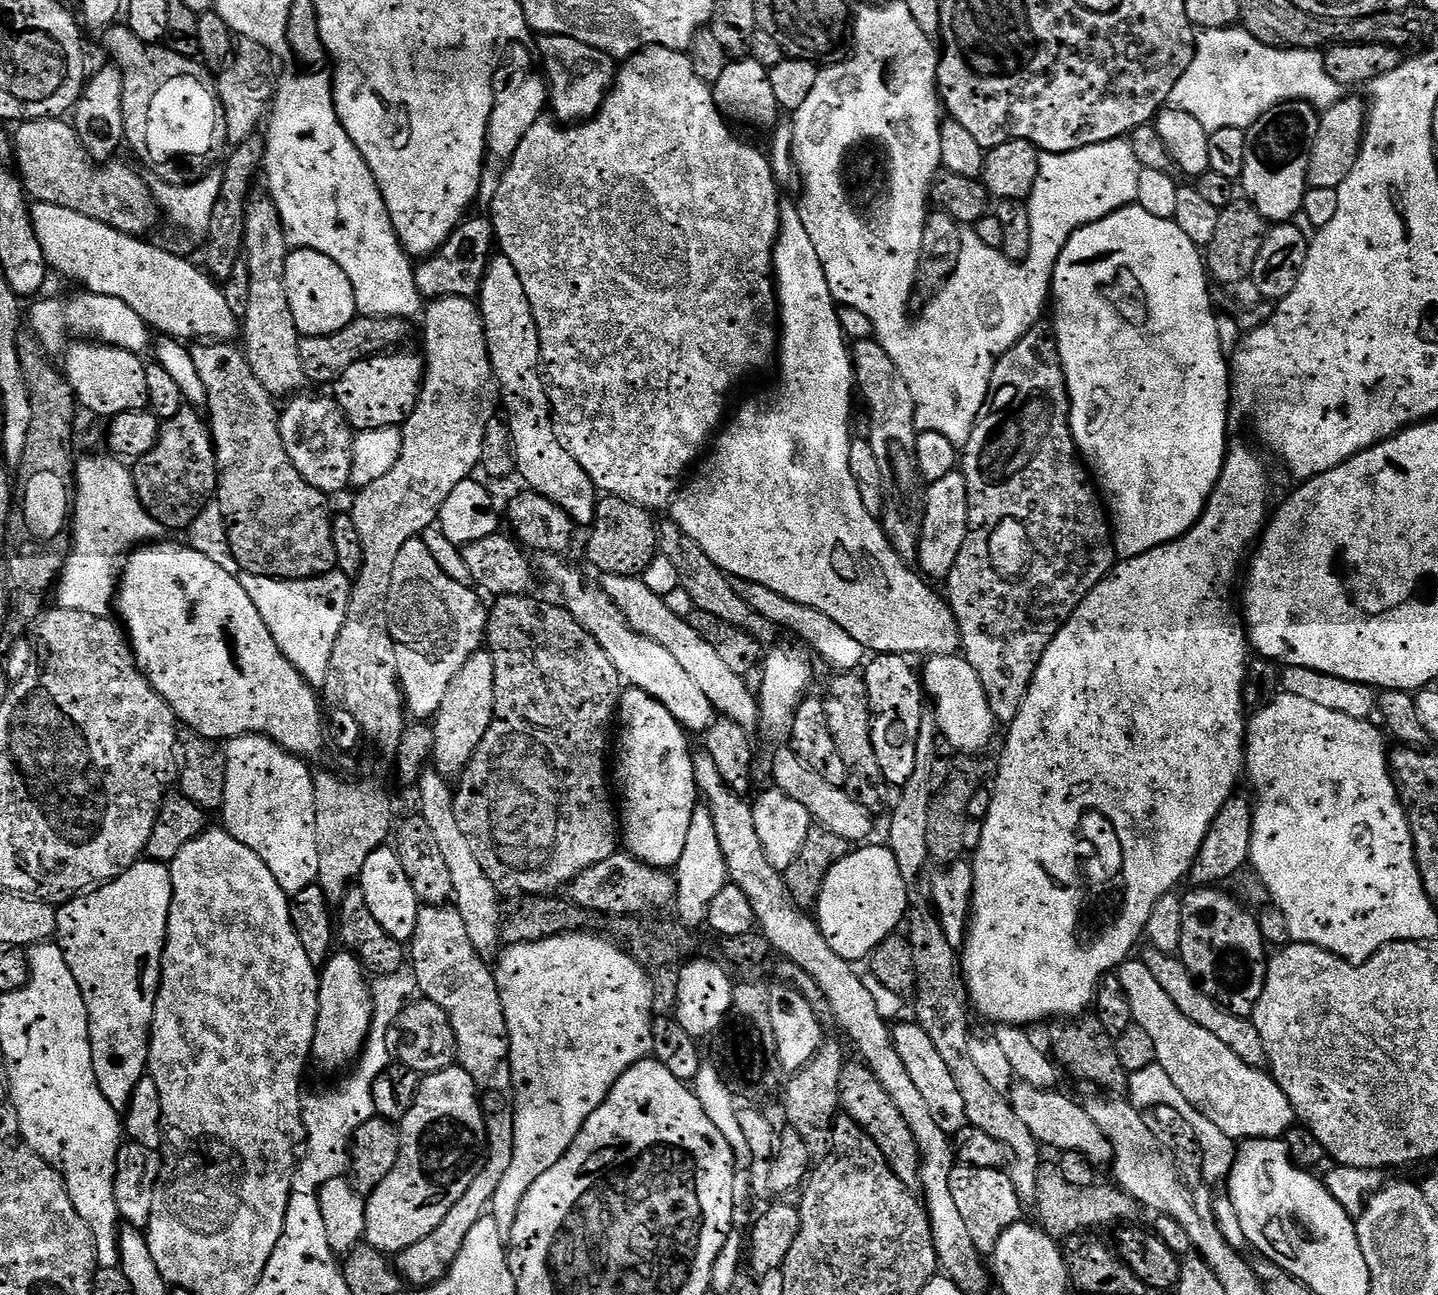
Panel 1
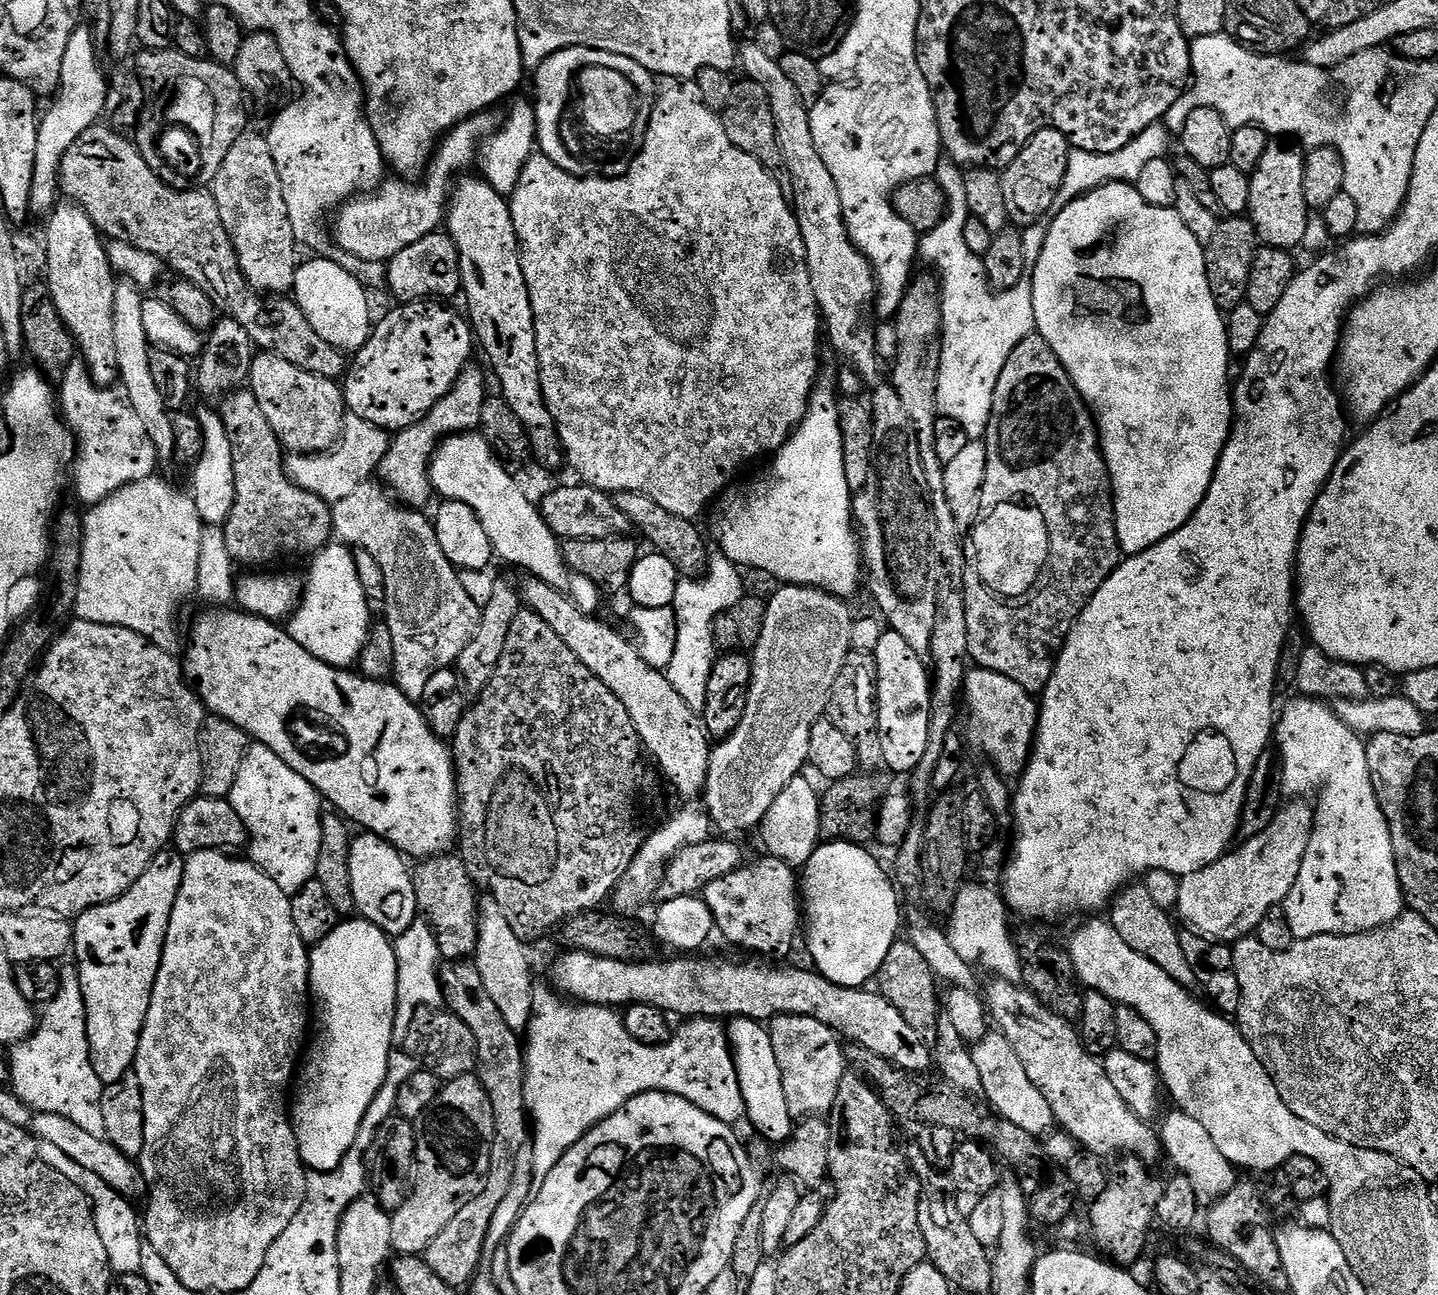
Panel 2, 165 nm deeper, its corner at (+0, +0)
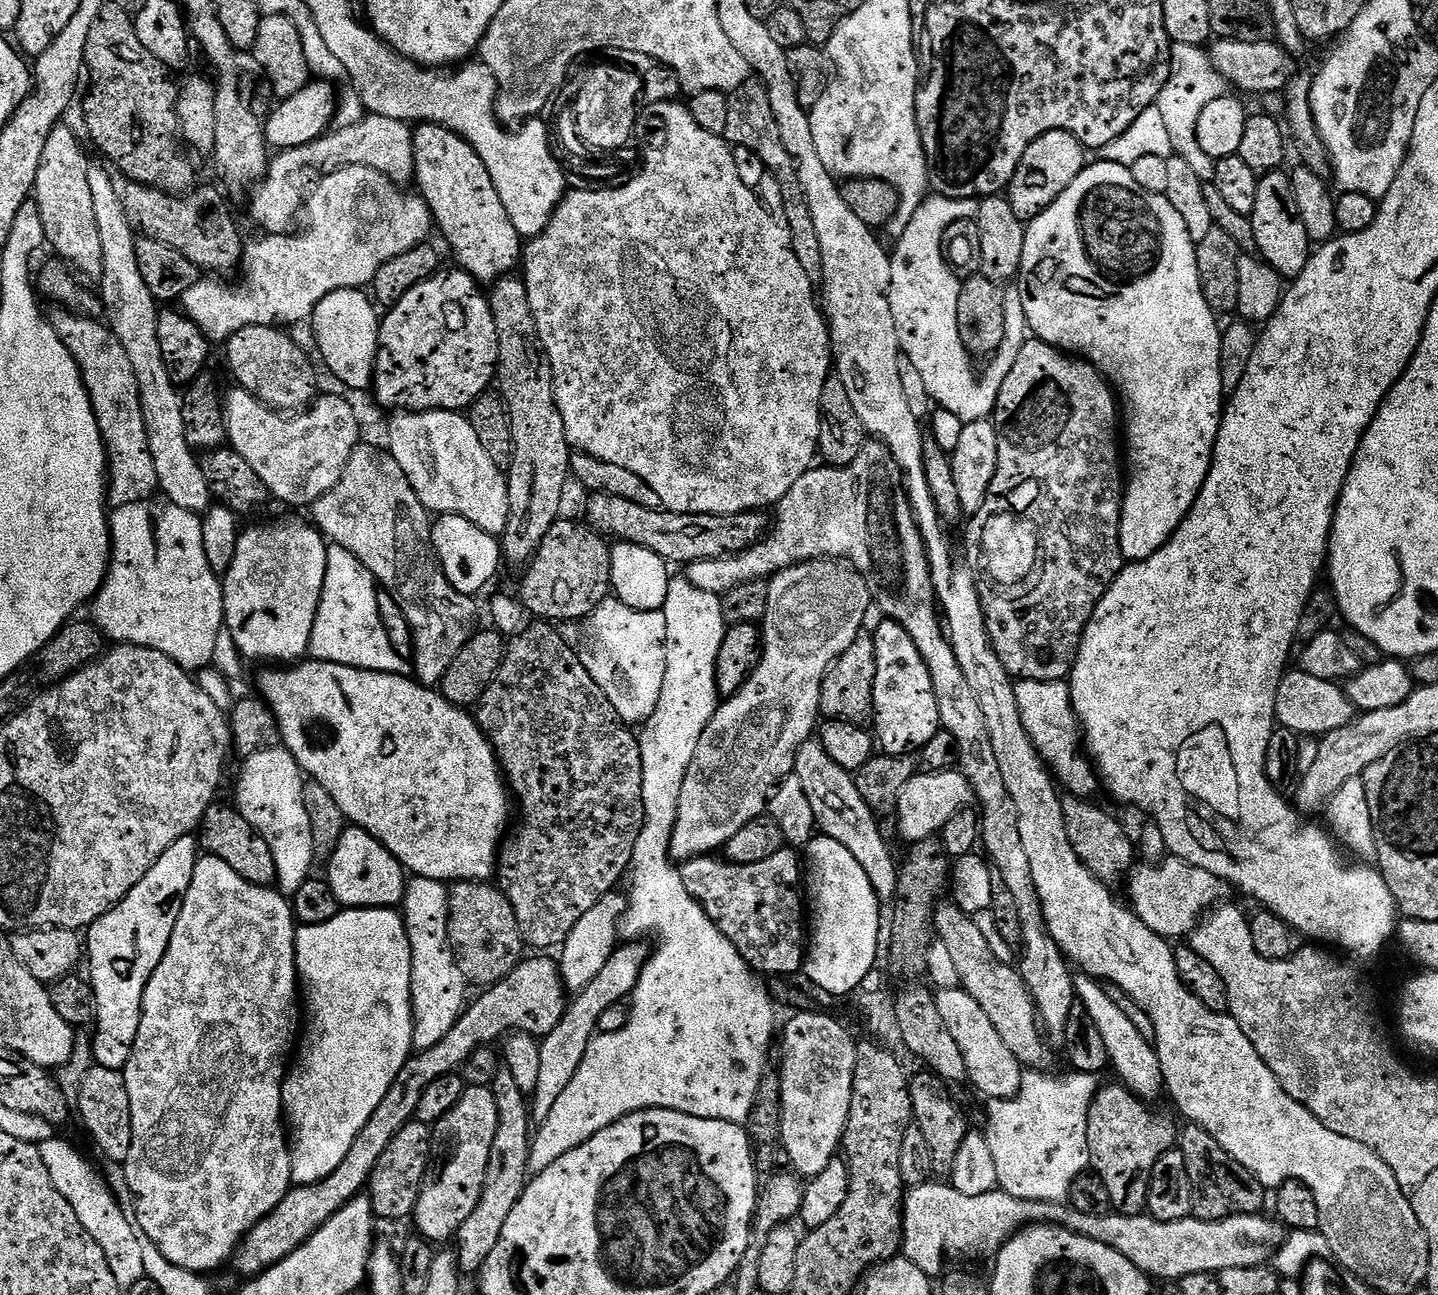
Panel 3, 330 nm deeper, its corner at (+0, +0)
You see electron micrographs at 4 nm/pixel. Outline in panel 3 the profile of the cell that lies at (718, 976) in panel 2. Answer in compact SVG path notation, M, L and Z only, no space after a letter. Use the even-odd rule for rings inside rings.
M548 954L530 956L521 959L520 965L514 970L510 970L510 974L505 980L485 987L481 991L484 993L469 1008L467 1005L461 1011L456 1025L450 1030L450 1034L446 1034L446 1038L442 1038L442 1042L430 1046L430 1050L422 1050L408 1057L402 1070L398 1070L398 1078L394 1078L394 1082L390 1082L390 1090L386 1090L386 1098L382 1098L382 1102L378 1102L378 1110L374 1110L374 1114L370 1114L370 1122L366 1122L366 1126L358 1134L358 1138L354 1138L354 1146L350 1146L350 1154L346 1154L346 1158L342 1158L342 1166L338 1166L338 1170L334 1170L334 1174L330 1174L317 1184L301 1184L289 1188L288 1193L282 1198L282 1202L278 1202L276 1209L246 1233L243 1240L240 1241L240 1245L236 1247L235 1256L230 1261L231 1267L236 1267L235 1271L241 1277L258 1276L267 1268L272 1268L278 1262L285 1260L294 1250L301 1248L330 1217L338 1214L338 1210L342 1210L355 1196L361 1195L367 1189L370 1178L374 1174L374 1166L378 1166L378 1158L382 1158L386 1146L390 1146L390 1142L394 1142L394 1134L398 1134L398 1130L402 1130L402 1126L406 1126L414 1119L418 1110L418 1102L422 1102L422 1094L426 1094L426 1088L430 1086L430 1082L438 1082L438 1078L453 1075L457 1070L463 1069L465 1062L470 1058L470 1054L474 1054L476 1048L495 1045L497 1042L503 1041L509 1034L517 1032L525 1032L528 1036L543 1038L546 1034L550 1034L550 1030L554 1030L554 1026L558 1026L558 1022L562 1022L570 1000L566 995L564 979L560 977L559 963L553 957L551 960L548 957L551 955Z

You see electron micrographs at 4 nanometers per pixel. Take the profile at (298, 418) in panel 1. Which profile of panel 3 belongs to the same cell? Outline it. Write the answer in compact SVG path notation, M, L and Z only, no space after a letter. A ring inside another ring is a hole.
M251 324L226 342L228 368L236 375L235 383L268 408L288 414L293 410L304 410L318 395L316 368L308 356L287 336L287 331L266 324Z

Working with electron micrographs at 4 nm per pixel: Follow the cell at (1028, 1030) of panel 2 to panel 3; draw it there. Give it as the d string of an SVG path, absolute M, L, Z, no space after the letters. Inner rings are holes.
M941 902L936 907L936 927L939 943L945 944L958 970L960 987L986 1010L986 1018L994 1022L994 1030L998 1030L1002 1042L1010 1049L1010 1054L1018 1058L1022 1066L1029 1069L1043 1069L1048 1060L1048 1048L1040 1037L1042 1025L1036 1014L1036 1004L1032 1001L1026 982L1020 977L1019 971L1012 964L1003 964L990 950L990 942L986 942L986 934L978 930L975 919L963 912L953 902Z

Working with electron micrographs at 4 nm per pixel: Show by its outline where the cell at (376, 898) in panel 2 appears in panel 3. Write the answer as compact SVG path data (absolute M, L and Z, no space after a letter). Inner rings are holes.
M355 826L345 827L342 838L334 850L331 860L327 861L326 879L334 890L338 902L345 908L391 908L395 909L403 901L406 872L401 864L382 846L382 842L374 839L366 830Z

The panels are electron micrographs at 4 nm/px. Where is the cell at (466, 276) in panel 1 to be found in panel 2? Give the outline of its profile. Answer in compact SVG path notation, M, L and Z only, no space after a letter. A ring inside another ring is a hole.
M437 230L418 238L406 250L398 250L394 258L386 264L386 288L400 304L412 304L416 300L429 298L448 298L461 291L460 255L458 246L452 241L447 231Z

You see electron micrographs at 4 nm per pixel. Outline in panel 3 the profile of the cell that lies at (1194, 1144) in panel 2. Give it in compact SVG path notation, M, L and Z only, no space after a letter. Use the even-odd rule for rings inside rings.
M1083 974L1075 977L1076 999L1086 1006L1090 1018L1094 1018L1094 1026L1098 1026L1098 1031L1102 1033L1102 1043L1106 1046L1106 1054L1110 1061L1111 1071L1116 1071L1119 1083L1139 1096L1145 1102L1153 1102L1165 1091L1164 1075L1160 1059L1156 1053L1153 1041L1142 1038L1138 1030L1134 1027L1134 1022L1110 1002L1110 991L1101 981Z

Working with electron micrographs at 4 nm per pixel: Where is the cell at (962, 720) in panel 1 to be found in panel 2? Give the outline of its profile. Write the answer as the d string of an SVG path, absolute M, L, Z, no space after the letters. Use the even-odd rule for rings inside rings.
M973 667L964 680L962 700L968 703L972 732L981 750L993 760L989 761L996 771L1005 778L1023 776L1028 759L1032 757L1032 745L1036 743L1036 727L1040 721L1037 697L1018 686L1018 682L1010 682L1006 674Z

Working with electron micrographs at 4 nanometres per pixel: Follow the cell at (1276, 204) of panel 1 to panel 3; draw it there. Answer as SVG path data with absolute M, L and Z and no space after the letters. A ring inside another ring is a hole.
M1287 171L1268 172L1260 177L1258 202L1254 202L1250 219L1254 226L1256 252L1260 259L1265 260L1282 278L1300 276L1302 270L1306 270L1310 241L1306 226L1298 214L1298 202L1294 202L1294 186Z

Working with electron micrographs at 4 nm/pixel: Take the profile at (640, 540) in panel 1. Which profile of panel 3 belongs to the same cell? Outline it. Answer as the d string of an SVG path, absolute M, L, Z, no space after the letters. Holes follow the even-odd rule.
M561 518L542 538L542 546L538 546L524 574L518 599L525 612L544 622L583 621L612 592L612 550L609 541L587 523Z

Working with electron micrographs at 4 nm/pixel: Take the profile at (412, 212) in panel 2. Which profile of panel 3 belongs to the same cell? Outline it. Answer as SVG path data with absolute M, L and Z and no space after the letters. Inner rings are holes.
M368 114L357 124L337 129L333 136L332 134L333 132L325 134L312 144L281 151L271 157L268 174L259 181L255 189L257 192L252 196L252 216L264 227L265 233L288 234L293 231L292 223L295 220L297 223L306 203L306 189L313 183L312 172L319 173L321 170L335 170L348 164L357 164L378 170L401 186L407 185L407 180L409 183L415 177L416 147L412 141L414 132L405 121Z

